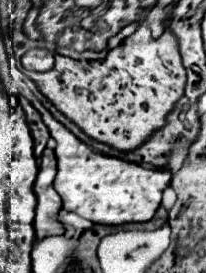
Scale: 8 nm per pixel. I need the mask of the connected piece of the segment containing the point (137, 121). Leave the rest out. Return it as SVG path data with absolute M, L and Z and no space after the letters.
M141 24L117 48L109 50L105 60L73 60L55 54L55 66L51 70L25 70L25 74L55 104L55 108L73 120L87 136L117 150L135 150L165 124L165 116L183 96L187 76L177 40L171 38L169 32L163 32L155 40L149 34L149 26Z

